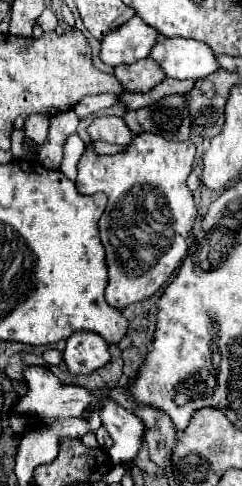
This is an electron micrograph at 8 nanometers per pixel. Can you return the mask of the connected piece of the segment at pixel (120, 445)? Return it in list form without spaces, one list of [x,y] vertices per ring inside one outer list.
[[[111,398],[99,400],[99,416],[101,416],[103,426],[107,428],[107,432],[111,434],[115,442],[109,450],[113,464],[133,460],[141,448],[145,424],[135,414],[131,414],[129,410],[119,406]]]

